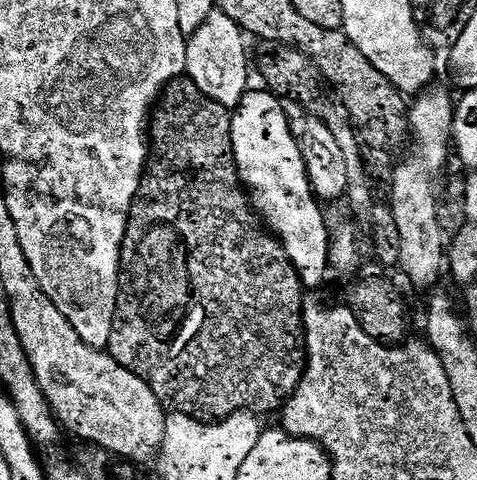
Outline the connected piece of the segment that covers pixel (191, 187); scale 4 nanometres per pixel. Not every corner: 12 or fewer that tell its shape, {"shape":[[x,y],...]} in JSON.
{"shape":[[178,96],[116,246],[106,350],[189,420],[279,411],[306,287]]}

